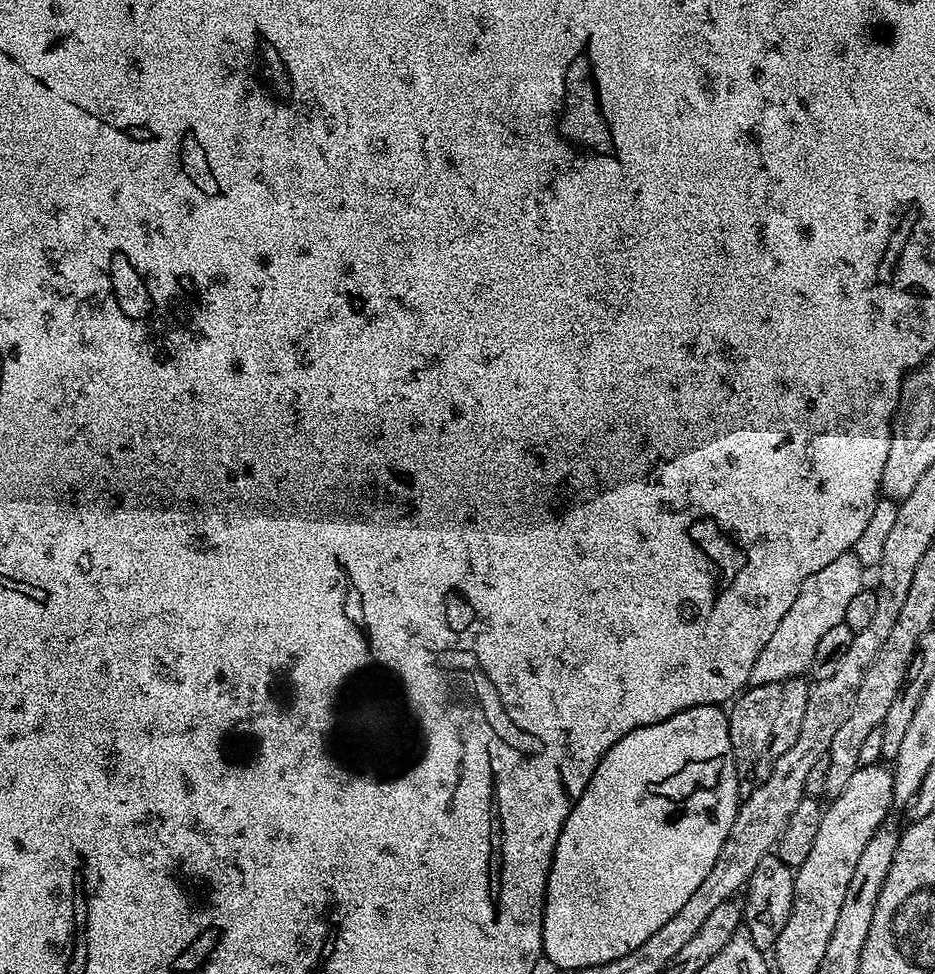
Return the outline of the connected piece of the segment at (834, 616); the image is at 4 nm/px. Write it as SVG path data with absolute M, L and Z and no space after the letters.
M855 551L838 554L834 562L822 566L818 574L810 574L802 582L802 590L798 590L798 598L794 598L794 606L786 610L786 618L778 622L778 630L770 637L770 642L762 646L762 654L758 654L758 662L754 662L754 670L750 670L748 684L765 684L766 682L782 682L795 676L803 677L811 669L814 662L814 650L818 650L818 642L832 627L844 623L846 606L865 587L866 569L858 562Z

